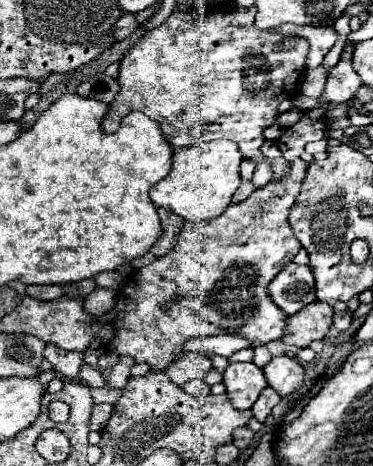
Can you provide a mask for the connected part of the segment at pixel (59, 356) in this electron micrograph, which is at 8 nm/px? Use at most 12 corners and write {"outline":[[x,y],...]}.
{"outline":[[45,346],[45,360],[53,370],[67,378],[79,380],[85,364],[83,352]]}

